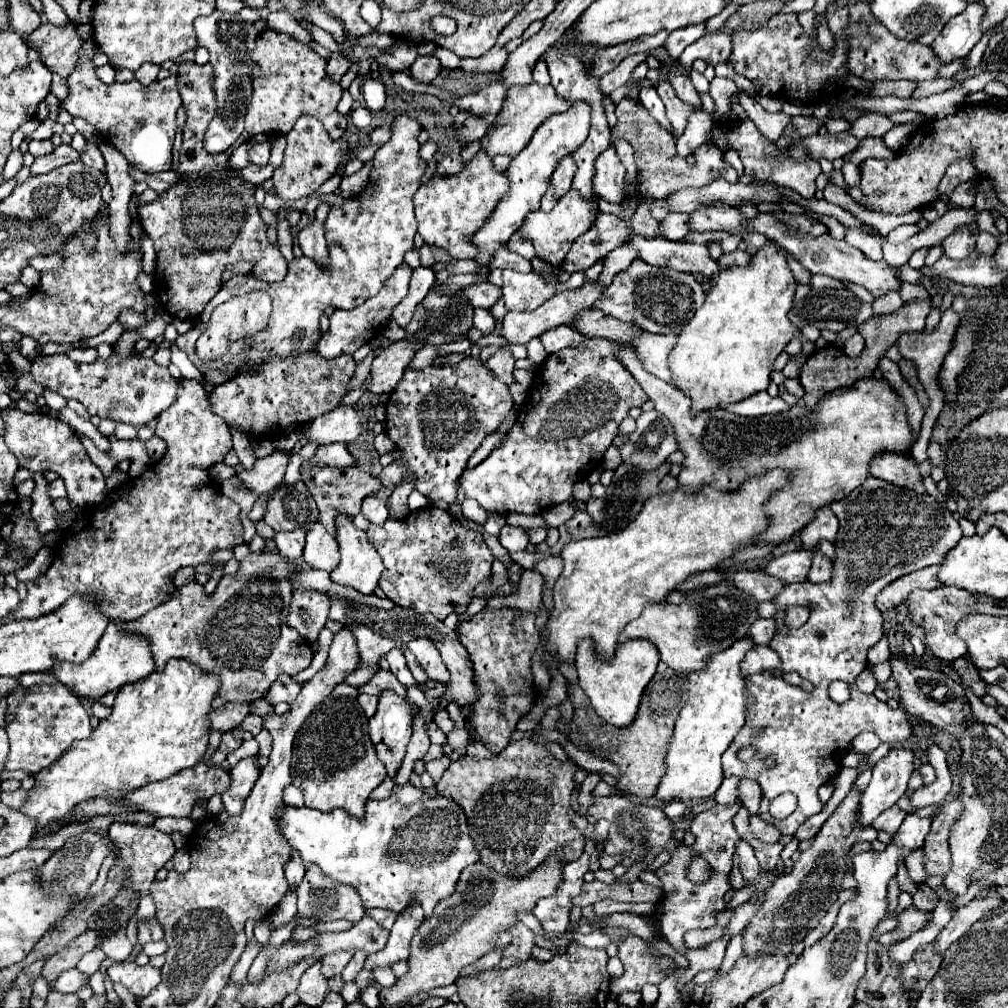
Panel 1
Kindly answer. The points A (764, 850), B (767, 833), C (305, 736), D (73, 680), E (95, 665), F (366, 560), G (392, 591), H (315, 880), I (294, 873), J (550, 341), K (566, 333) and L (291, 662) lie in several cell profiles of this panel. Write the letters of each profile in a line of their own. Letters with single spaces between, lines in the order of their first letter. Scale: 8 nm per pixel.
A
B
C
D E
F
G
H
I
J K
L

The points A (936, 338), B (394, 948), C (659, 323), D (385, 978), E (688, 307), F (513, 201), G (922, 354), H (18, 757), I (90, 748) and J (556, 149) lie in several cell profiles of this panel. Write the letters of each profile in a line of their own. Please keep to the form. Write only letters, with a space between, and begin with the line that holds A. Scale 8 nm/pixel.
A G
B
C E
D
F J
H
I

